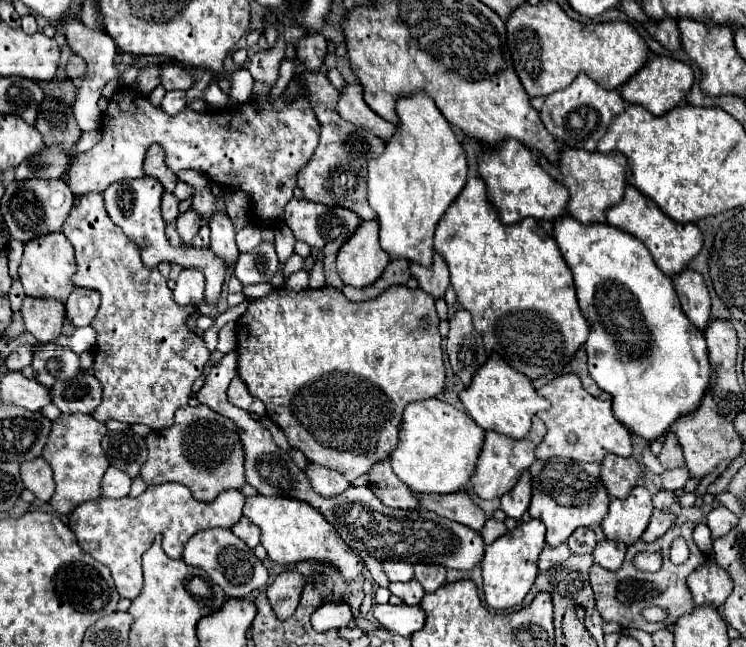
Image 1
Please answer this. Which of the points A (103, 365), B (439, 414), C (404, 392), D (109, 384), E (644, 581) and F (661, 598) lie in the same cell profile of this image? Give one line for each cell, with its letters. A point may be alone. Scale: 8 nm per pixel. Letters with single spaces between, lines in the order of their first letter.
A D
B
C
E F

